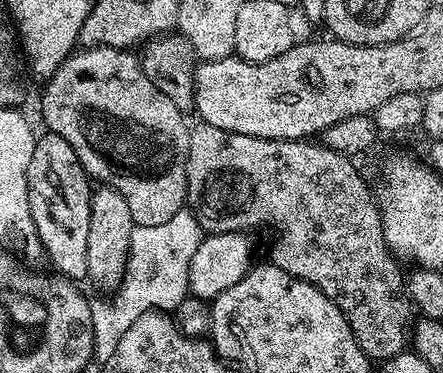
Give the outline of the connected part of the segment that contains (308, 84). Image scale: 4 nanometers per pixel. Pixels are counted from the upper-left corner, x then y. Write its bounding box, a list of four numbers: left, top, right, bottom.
[194,43,417,141]

